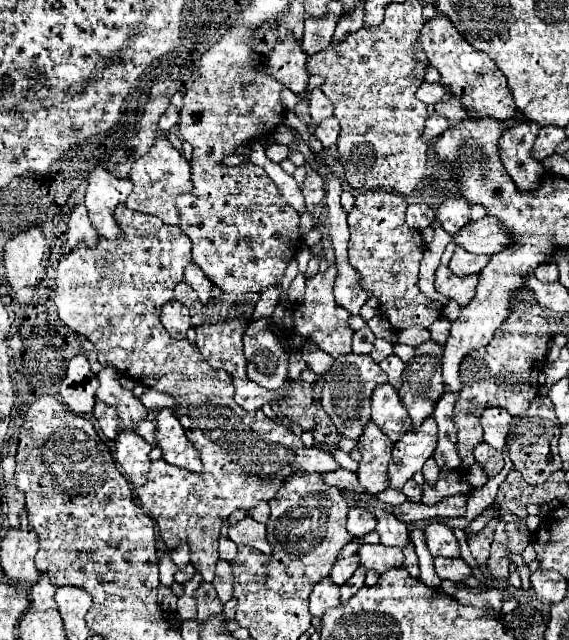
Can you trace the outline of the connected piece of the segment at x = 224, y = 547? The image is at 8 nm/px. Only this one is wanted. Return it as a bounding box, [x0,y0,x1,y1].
[218,535,238,561]

